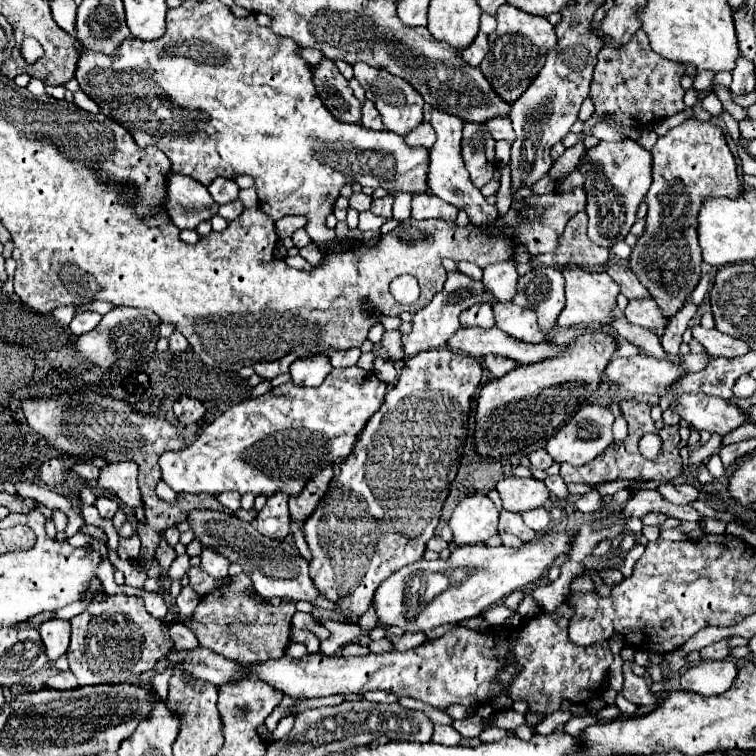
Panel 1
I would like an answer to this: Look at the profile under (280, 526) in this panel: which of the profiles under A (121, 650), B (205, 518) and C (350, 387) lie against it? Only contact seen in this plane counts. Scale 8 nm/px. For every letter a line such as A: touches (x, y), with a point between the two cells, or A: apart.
A: apart
B: touches (266, 535)
C: touches (279, 491)

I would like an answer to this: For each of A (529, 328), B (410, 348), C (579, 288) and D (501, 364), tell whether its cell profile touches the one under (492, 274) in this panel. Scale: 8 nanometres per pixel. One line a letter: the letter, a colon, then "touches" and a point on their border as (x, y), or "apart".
A: touches (503, 302)
B: touches (488, 290)
C: apart
D: apart

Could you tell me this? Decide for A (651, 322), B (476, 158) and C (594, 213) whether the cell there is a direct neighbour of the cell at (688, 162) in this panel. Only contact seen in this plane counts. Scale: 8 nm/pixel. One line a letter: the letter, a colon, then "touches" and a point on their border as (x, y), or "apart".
A: touches (658, 306)
B: apart
C: touches (651, 174)

